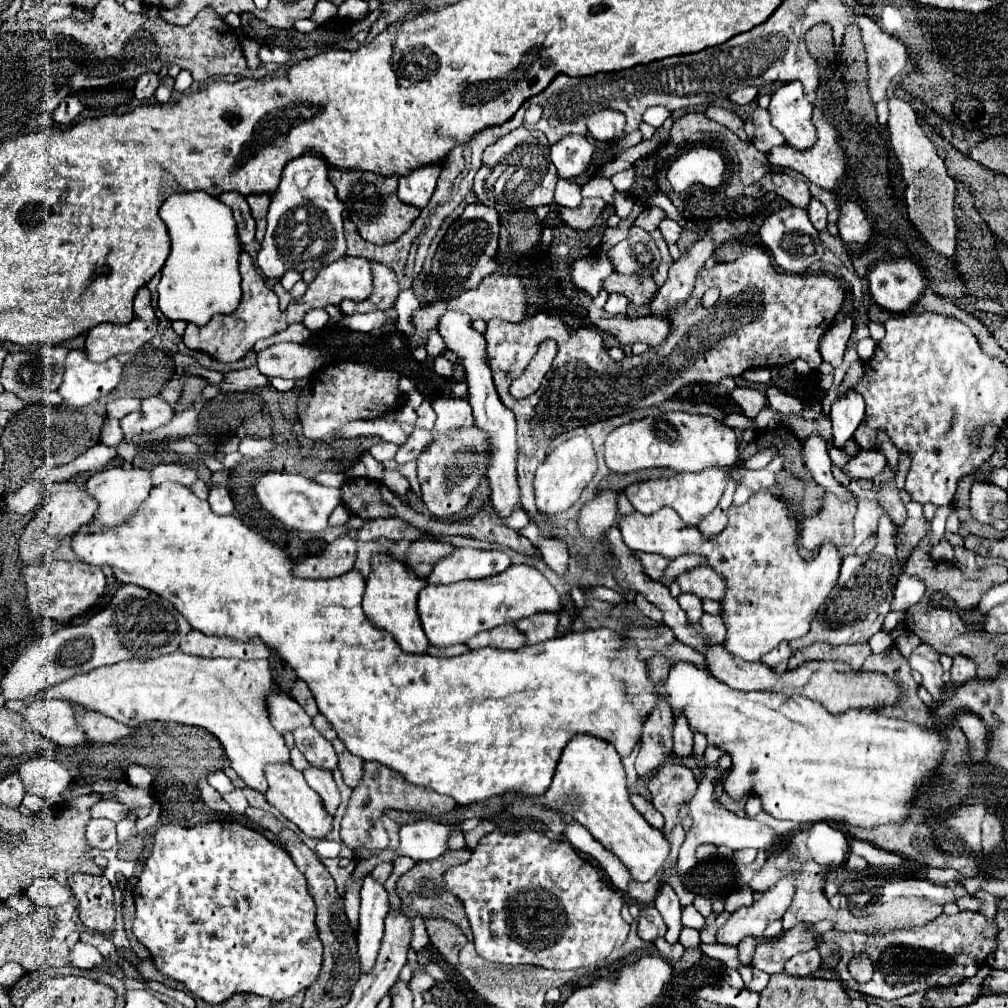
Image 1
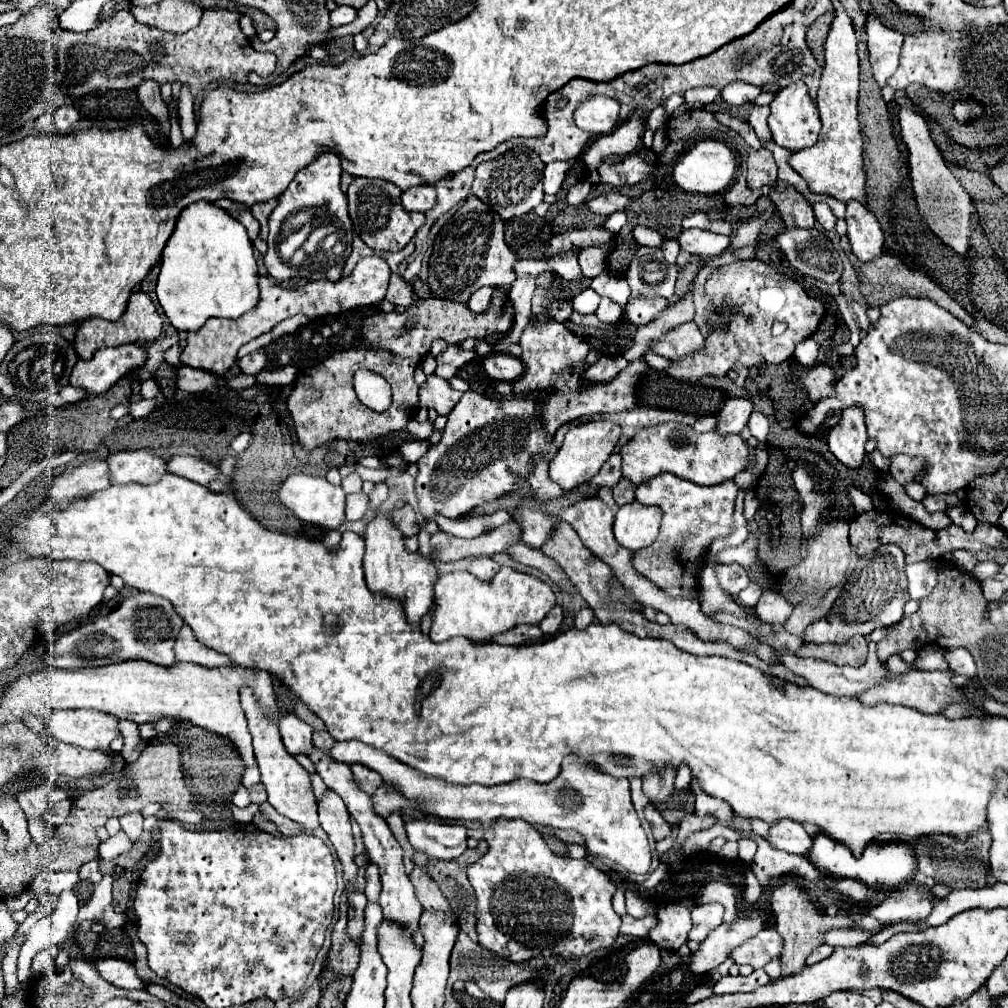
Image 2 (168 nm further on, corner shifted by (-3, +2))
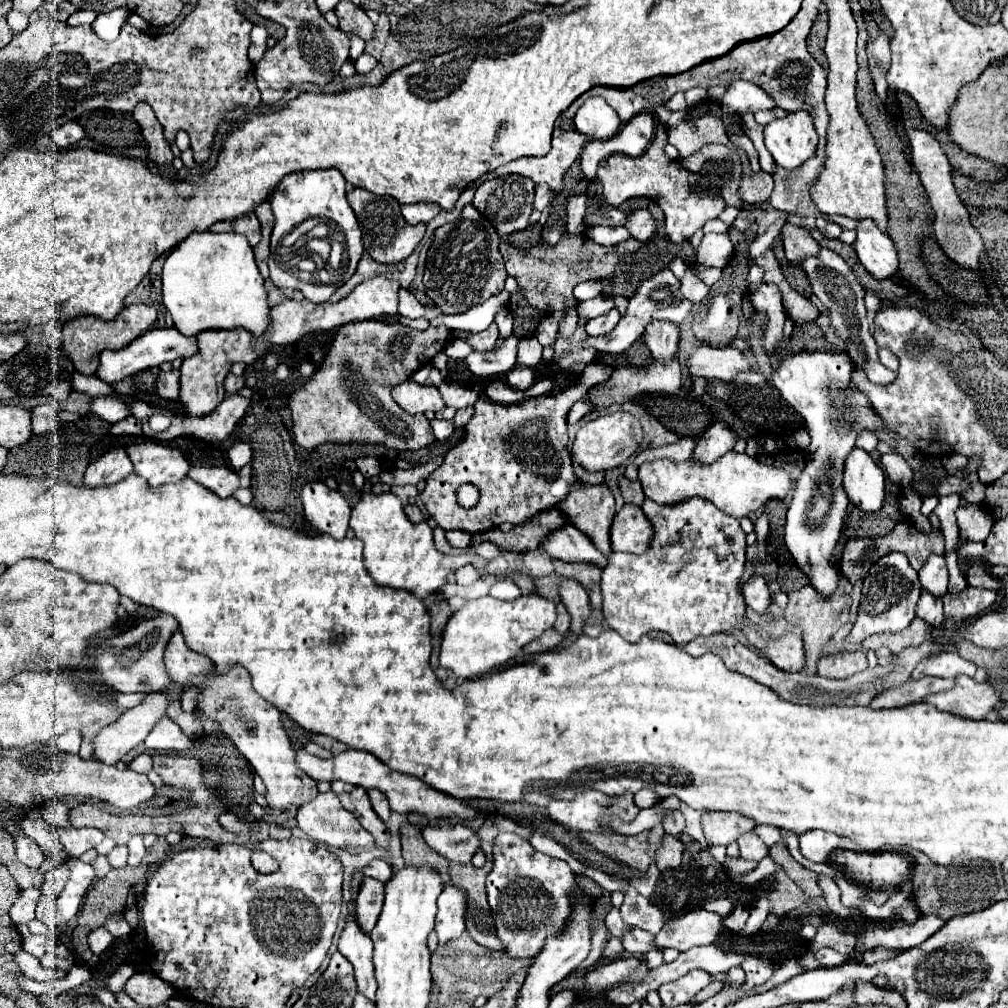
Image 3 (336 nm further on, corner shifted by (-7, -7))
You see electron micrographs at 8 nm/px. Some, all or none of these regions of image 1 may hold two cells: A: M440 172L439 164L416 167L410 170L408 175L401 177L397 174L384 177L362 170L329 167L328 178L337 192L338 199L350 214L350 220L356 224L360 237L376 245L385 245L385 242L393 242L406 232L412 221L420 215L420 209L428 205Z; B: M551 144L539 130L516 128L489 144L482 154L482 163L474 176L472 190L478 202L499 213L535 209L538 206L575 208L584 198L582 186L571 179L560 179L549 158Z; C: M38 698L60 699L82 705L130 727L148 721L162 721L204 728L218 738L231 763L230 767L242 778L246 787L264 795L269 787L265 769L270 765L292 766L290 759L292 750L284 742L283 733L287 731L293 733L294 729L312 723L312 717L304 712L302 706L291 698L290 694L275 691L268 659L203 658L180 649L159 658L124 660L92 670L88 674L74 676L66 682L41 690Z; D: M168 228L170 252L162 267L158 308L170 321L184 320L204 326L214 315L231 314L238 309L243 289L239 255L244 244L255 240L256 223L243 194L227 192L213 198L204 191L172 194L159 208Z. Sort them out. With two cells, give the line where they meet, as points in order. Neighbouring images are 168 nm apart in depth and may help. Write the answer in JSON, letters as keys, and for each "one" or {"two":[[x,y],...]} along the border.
{"A":{"two":[[399,177],[396,188],[397,197],[401,201],[415,205],[419,209]]},"B":{"two":[[560,179],[556,183],[552,195],[554,204]]},"C":{"two":[[275,691],[265,698],[265,709],[269,722],[282,733]]},"D":{"two":[[218,199],[230,210],[235,222],[237,238],[241,245]]}}

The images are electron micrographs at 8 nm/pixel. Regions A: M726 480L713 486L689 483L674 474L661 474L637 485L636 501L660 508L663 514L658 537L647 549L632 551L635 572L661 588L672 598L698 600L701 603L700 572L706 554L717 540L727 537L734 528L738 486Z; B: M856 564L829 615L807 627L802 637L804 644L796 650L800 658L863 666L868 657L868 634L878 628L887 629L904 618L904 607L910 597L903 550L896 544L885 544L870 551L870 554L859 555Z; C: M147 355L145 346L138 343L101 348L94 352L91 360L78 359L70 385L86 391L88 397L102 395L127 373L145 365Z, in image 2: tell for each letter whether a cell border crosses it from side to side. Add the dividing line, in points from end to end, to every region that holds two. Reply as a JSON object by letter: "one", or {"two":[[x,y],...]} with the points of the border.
{"A":"one","B":{"two":[[865,637],[863,635],[854,635],[842,643],[804,642]]},"C":"one"}

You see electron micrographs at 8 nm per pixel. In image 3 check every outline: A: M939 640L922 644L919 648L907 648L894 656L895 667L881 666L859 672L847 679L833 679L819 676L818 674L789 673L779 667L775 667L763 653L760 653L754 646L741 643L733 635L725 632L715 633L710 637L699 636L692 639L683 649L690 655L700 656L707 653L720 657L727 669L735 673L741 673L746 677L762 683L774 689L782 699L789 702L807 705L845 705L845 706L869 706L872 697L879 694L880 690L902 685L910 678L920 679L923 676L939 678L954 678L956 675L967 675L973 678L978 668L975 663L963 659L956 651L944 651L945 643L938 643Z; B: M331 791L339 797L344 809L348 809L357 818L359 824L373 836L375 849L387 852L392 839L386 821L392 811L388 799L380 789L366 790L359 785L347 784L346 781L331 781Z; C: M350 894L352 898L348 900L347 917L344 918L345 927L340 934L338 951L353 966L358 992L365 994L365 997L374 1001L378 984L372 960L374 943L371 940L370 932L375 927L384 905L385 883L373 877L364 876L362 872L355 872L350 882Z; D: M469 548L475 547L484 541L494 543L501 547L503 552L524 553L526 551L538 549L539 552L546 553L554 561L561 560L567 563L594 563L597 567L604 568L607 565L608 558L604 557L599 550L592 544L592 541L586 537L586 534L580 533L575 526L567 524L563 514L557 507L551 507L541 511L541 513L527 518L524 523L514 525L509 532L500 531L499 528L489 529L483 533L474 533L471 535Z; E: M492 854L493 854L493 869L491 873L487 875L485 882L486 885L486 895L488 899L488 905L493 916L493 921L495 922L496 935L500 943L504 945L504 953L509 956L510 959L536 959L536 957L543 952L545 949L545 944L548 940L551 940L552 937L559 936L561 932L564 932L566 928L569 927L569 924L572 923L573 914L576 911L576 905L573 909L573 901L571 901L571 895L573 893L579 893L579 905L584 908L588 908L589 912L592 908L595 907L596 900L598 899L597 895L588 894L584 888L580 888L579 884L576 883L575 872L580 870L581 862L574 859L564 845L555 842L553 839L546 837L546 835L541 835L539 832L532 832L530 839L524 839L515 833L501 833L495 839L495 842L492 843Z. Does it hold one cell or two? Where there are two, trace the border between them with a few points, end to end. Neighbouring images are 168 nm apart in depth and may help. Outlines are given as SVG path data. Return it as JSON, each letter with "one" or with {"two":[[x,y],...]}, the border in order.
{"A":{"two":[[944,651],[923,656],[912,669],[912,677]]},"B":{"two":[[367,790],[367,796],[374,812],[385,822]]},"C":{"two":[[364,876],[355,896],[354,913],[356,920],[369,934]]},"D":{"two":[[566,524],[552,529],[538,544],[537,548]]},"E":{"two":[[529,839],[529,842],[540,852],[564,860],[574,873]]}}

